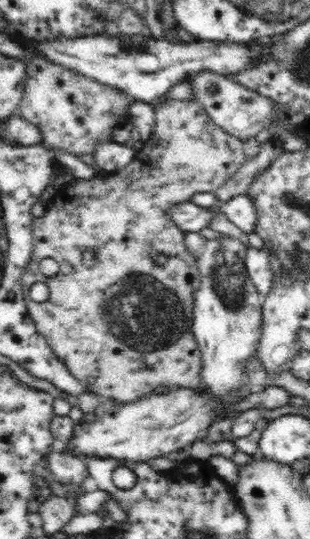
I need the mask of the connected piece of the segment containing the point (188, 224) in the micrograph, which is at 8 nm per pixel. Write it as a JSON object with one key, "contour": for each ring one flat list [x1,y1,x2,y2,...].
{"contour":[[194,202,178,203,178,205,172,205,168,216,172,222,185,232,199,232,204,227,209,228,214,215,220,209,209,209,194,204]]}

